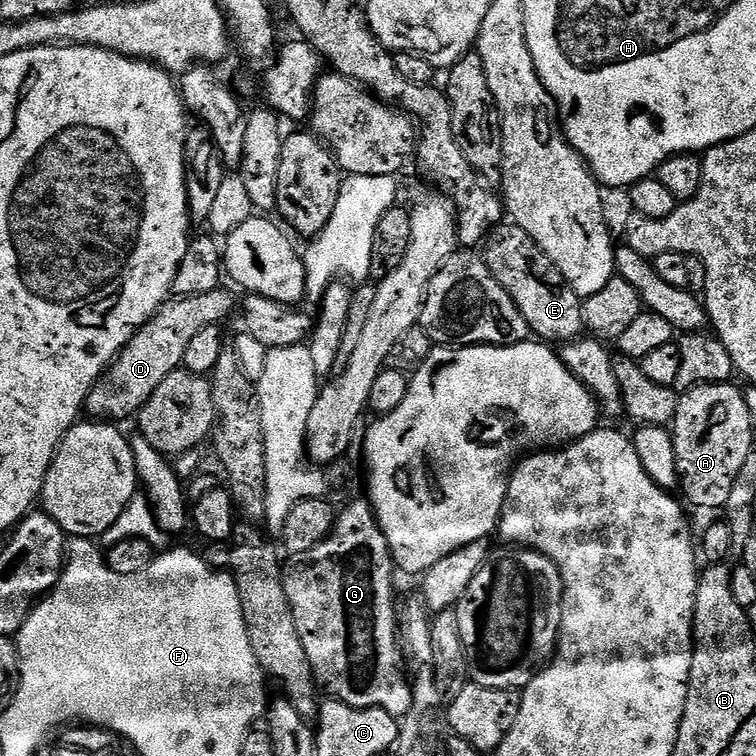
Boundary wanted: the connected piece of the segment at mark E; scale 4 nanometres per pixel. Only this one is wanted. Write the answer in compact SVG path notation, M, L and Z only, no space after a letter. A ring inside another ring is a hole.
M501 222L488 233L483 248L484 265L510 294L522 318L526 318L529 329L535 335L537 332L541 341L571 342L585 331L582 298L564 283L563 274L548 263L543 250L536 245L534 238L530 238L530 234L526 234L526 230L519 228L515 222Z

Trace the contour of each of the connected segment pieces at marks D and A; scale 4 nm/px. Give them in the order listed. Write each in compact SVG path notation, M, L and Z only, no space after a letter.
M221 286L215 288L214 290L210 290L206 294L194 294L193 296L182 296L179 298L169 299L161 308L159 308L154 315L152 315L146 323L144 323L141 328L133 334L130 338L130 342L119 354L117 354L115 360L112 361L111 364L108 365L107 368L104 369L104 373L100 377L96 379L96 384L90 390L90 394L88 395L88 403L86 405L87 415L92 415L89 417L95 418L100 422L121 422L120 420L124 420L127 416L135 417L137 413L139 413L140 409L143 408L144 404L150 398L150 394L154 394L154 390L158 390L158 386L162 386L162 381L166 378L166 374L170 374L171 372L175 372L177 368L181 367L184 363L184 355L186 354L186 349L188 347L188 343L194 339L195 336L198 335L198 330L206 330L206 326L210 326L211 324L223 325L225 323L224 319L227 318L228 315L231 314L232 311L237 311L238 308L238 300L235 300L234 297L231 296L230 293L226 290L227 287Z
M729 382L726 384L700 384L697 388L689 388L677 399L676 416L673 418L670 425L671 436L674 446L674 454L677 458L677 470L679 472L679 487L684 488L684 492L688 495L687 503L689 505L697 504L700 508L720 508L723 509L727 505L730 498L730 489L734 487L734 478L738 478L738 470L742 470L742 466L746 463L746 454L750 454L750 446L754 442L754 425L750 420L750 410L746 408L746 398L743 391L738 387L735 388L735 383Z

